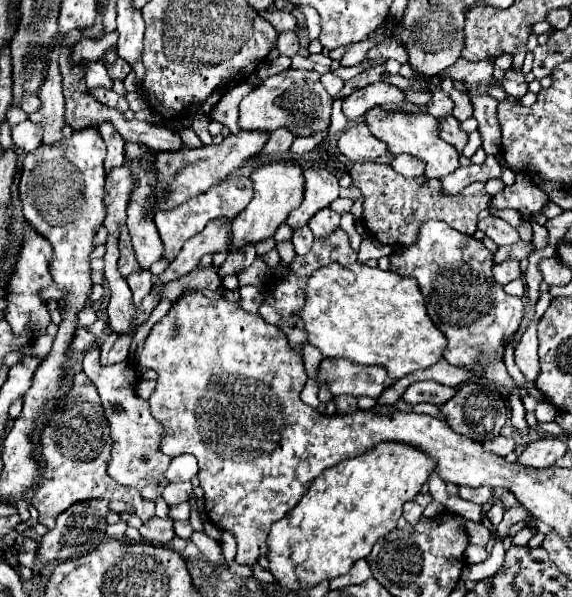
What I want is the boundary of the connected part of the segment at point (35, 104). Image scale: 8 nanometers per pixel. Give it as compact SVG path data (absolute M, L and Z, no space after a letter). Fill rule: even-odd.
M24 93L20 109L26 111L26 113L34 113L38 107L40 107L40 99L36 95L32 95L32 93Z

